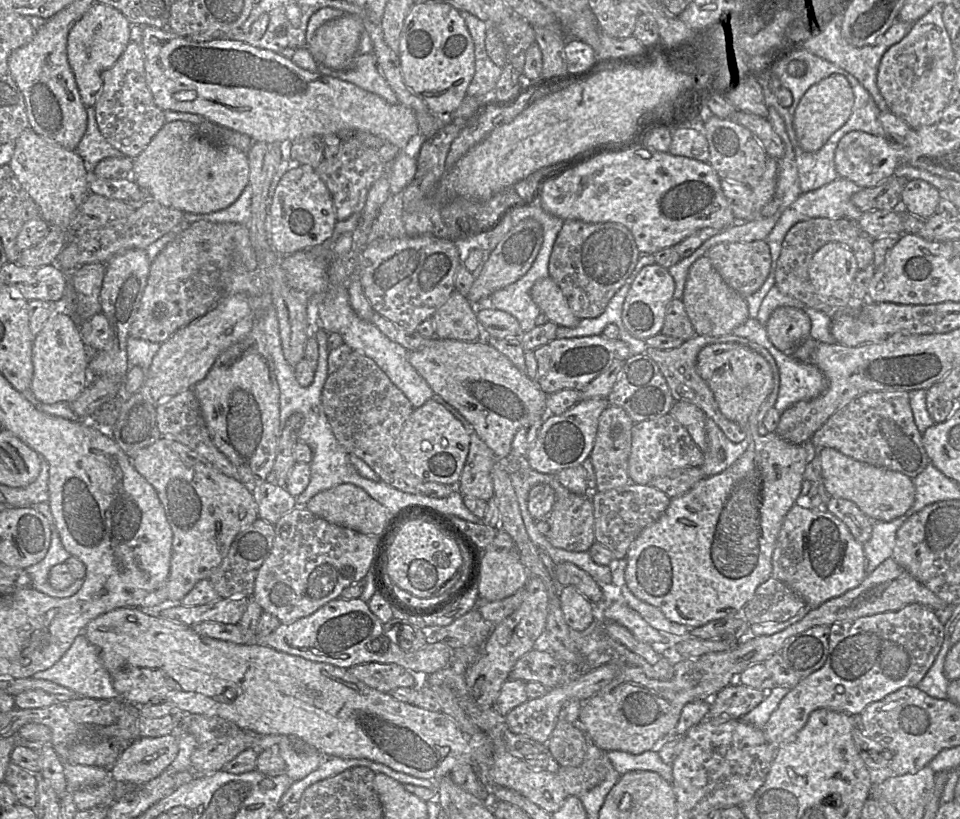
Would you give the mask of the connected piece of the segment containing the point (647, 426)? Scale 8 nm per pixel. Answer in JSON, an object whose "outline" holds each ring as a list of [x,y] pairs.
{"outline":[[[670,412],[655,419],[637,422],[632,428],[628,473],[633,483],[649,485],[656,477],[672,470],[683,467],[700,467],[704,460],[704,452],[694,442],[687,429]]]}

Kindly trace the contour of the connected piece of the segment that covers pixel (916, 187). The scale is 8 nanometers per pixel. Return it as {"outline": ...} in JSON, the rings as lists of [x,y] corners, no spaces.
{"outline":[[[908,180],[901,197],[901,206],[909,213],[928,219],[937,211],[941,192],[932,184],[921,180]]]}

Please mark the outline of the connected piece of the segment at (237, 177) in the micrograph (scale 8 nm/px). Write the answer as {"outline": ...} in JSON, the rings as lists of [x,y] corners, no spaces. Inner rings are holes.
{"outline":[[[188,121],[166,123],[134,159],[133,179],[147,198],[183,212],[206,214],[230,206],[249,182],[247,153],[207,140]]]}

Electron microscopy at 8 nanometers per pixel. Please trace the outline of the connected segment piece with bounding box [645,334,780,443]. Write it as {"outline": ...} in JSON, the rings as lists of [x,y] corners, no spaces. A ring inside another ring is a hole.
{"outline":[[[733,334],[723,336],[695,335],[693,338],[684,341],[684,343],[677,348],[660,350],[657,348],[647,347],[645,353],[648,354],[648,356],[651,357],[659,366],[659,369],[670,388],[671,394],[674,398],[674,403],[676,401],[687,401],[699,407],[708,418],[714,420],[730,441],[739,443],[746,438],[746,432],[743,429],[744,426],[741,423],[730,422],[720,411],[712,390],[697,372],[697,356],[700,350],[707,345],[716,343],[739,343],[753,349],[769,363],[773,373],[773,386],[780,384],[779,369],[771,353],[758,343]]]}

